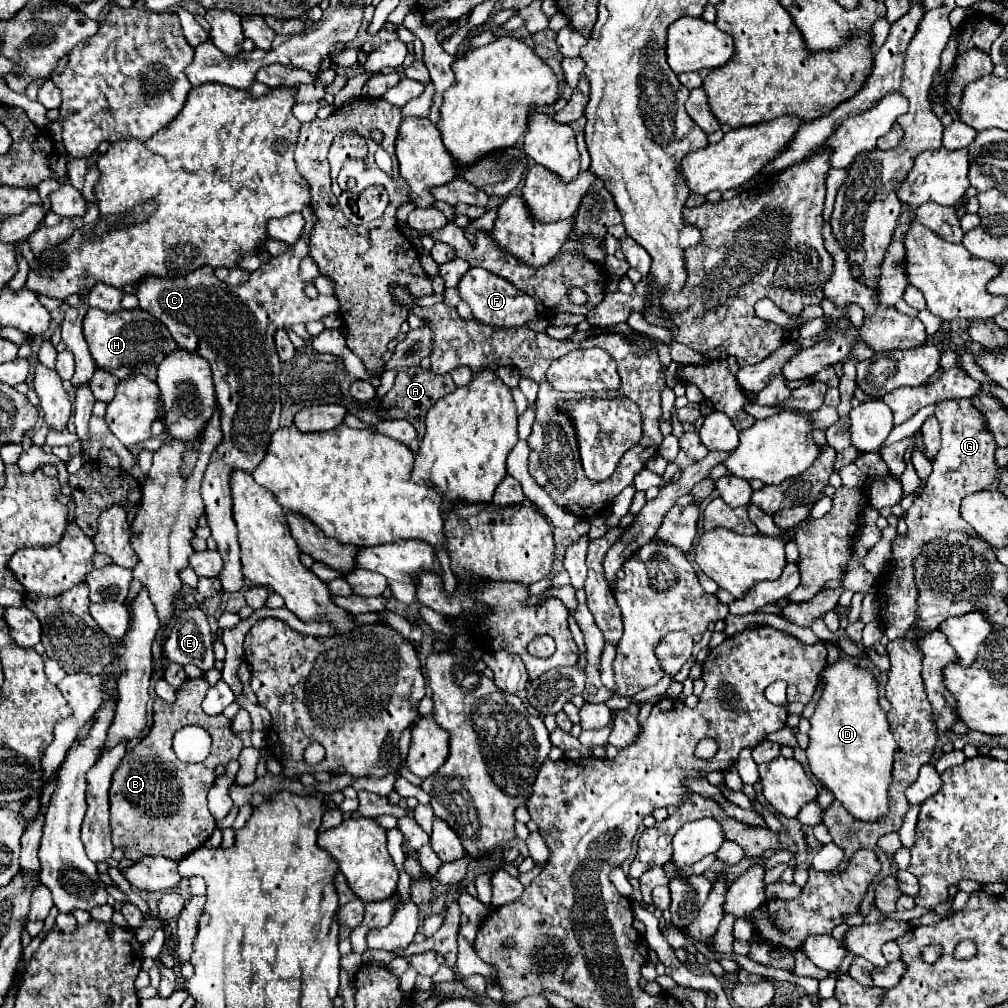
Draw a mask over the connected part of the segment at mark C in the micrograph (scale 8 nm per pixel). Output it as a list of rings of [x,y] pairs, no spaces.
[[[305,240],[293,244],[293,248],[287,254],[281,254],[271,258],[251,274],[251,278],[241,286],[229,286],[213,276],[213,268],[203,266],[201,270],[195,270],[193,274],[187,274],[185,278],[153,278],[153,282],[141,282],[137,286],[137,298],[139,306],[153,316],[157,316],[171,332],[175,342],[183,346],[187,352],[197,354],[205,358],[211,364],[213,370],[213,382],[217,392],[217,402],[221,408],[221,430],[225,434],[225,442],[217,446],[213,452],[209,466],[205,470],[203,482],[201,482],[201,496],[205,502],[205,516],[211,528],[211,536],[217,542],[217,550],[223,558],[223,572],[221,572],[221,584],[223,592],[239,592],[243,586],[243,574],[241,574],[241,560],[239,560],[239,542],[237,542],[237,528],[233,522],[233,498],[231,498],[231,474],[233,470],[251,472],[261,462],[265,448],[271,440],[271,434],[279,428],[279,356],[275,354],[273,334],[277,328],[289,328],[297,322],[309,322],[323,318],[319,312],[319,306],[305,306],[305,292],[303,288],[307,282],[299,276],[299,246],[305,246]]]

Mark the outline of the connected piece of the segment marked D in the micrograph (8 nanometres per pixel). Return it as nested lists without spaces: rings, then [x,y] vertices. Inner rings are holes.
[[[839,660],[833,666],[827,666],[821,672],[825,680],[823,694],[817,702],[815,714],[811,716],[811,732],[809,732],[809,748],[807,760],[811,774],[843,804],[843,808],[861,822],[879,822],[889,814],[889,788],[893,784],[893,754],[895,740],[889,730],[887,718],[877,702],[877,680],[869,670],[853,666],[849,660]]]

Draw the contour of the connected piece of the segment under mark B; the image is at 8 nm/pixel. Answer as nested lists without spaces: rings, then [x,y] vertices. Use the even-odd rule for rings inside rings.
[[[205,678],[187,680],[183,688],[177,690],[177,706],[165,706],[159,698],[153,704],[155,722],[151,732],[121,760],[111,784],[111,830],[113,844],[127,848],[127,858],[139,860],[145,854],[161,854],[167,858],[185,858],[189,852],[201,848],[205,840],[215,830],[215,818],[207,810],[207,792],[215,784],[215,768],[235,760],[243,748],[241,738],[231,730],[231,720],[223,714],[209,716],[203,712],[201,702],[209,690]],[[183,726],[203,726],[213,738],[211,756],[201,764],[201,768],[185,766],[177,760],[171,740],[173,734]],[[153,802],[163,812],[153,812],[149,808]]]

